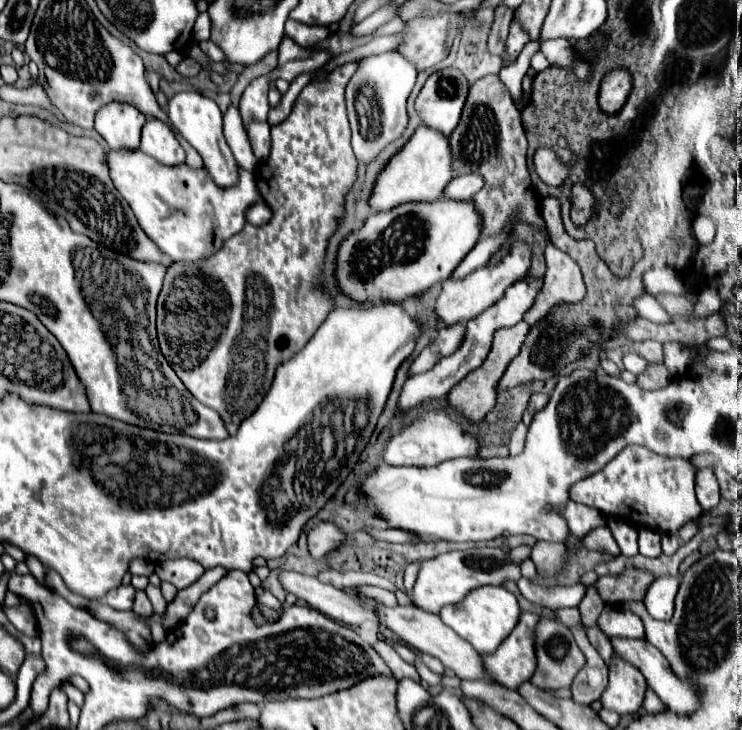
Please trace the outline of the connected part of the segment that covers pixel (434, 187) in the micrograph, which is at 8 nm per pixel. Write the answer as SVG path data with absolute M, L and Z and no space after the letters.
M421 124L413 138L403 146L399 154L395 154L385 170L379 174L375 190L371 194L371 208L375 212L385 212L405 202L419 202L419 200L439 200L443 196L445 186L453 178L453 156L449 148L449 138L425 124Z

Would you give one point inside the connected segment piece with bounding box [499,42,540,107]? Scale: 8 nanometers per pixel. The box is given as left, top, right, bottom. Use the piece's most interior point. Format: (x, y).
(511, 76)

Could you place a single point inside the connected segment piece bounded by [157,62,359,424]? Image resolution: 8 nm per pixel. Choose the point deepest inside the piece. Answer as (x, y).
(215, 348)

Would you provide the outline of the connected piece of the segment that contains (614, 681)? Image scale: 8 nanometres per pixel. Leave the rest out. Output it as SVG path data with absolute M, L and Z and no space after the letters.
M613 654L609 664L609 684L603 690L599 702L603 708L617 714L633 714L643 706L647 690L647 680L639 668L623 660L619 654Z

